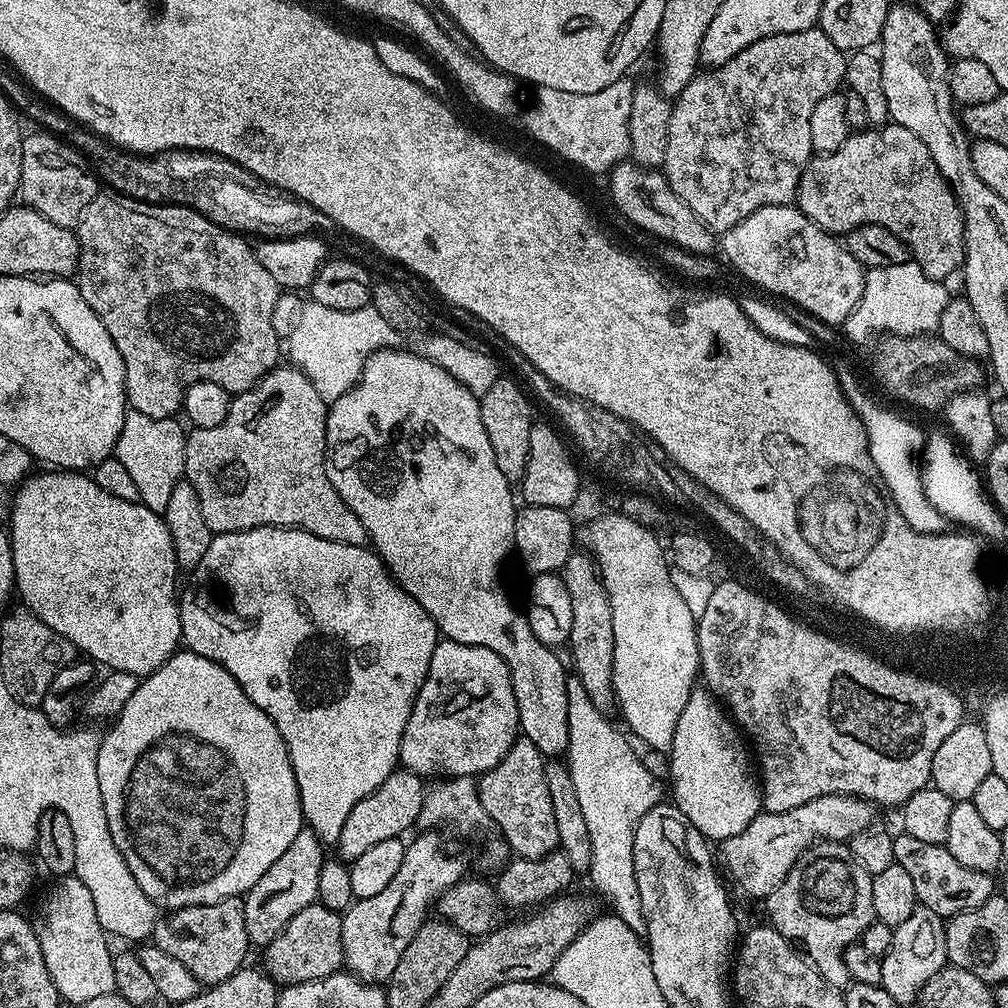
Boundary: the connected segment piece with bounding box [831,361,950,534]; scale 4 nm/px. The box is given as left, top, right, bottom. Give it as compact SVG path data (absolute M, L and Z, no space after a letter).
M833 361L831 365L848 405L858 414L866 430L871 460L880 473L889 496L898 506L899 513L910 522L911 528L918 530L919 533L941 534L947 531L950 526L949 520L936 510L924 490L921 456L925 444L925 431L921 431L914 423L882 406L866 388L860 378L860 370L854 363Z

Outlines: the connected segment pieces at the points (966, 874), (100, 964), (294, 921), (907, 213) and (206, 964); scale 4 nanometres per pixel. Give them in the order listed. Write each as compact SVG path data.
M903 834L893 835L892 841L895 863L910 874L917 901L923 907L934 910L934 914L951 918L960 912L974 910L997 891L996 884L992 881L995 879L989 873L962 866L962 862L958 862L958 858L954 858L954 854L950 854L945 845L921 842L918 838Z
M74 874L61 877L43 900L34 927L43 962L61 999L68 1005L83 1006L90 998L115 991L113 953L98 922L97 907L86 884Z
M319 902L306 906L306 910L298 910L298 914L294 914L287 926L263 949L263 971L280 986L310 982L341 971L344 968L344 951L340 918L341 913Z
M889 122L853 131L838 150L813 155L798 182L794 204L824 232L847 234L867 224L886 226L890 234L898 234L900 241L908 247L911 259L932 280L947 281L947 276L963 265L964 215L956 201L956 193L942 178L938 166L934 166L930 150L926 150L926 146L901 124Z
M231 896L222 902L169 911L157 919L150 940L158 950L166 950L170 958L178 958L178 962L182 962L182 966L186 966L186 970L190 970L190 974L194 974L201 985L226 982L226 978L245 967L247 960L244 959L250 949L243 899Z

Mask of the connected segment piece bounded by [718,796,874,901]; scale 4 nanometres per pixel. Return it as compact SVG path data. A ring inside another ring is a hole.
M823 796L814 798L814 802L794 806L794 810L761 811L759 816L752 819L750 826L742 830L742 834L719 841L719 867L728 871L729 878L746 895L763 901L774 890L778 890L778 886L782 886L794 862L798 862L801 854L813 844L822 840L846 842L854 834L869 831L873 827L872 811L873 805L859 796Z

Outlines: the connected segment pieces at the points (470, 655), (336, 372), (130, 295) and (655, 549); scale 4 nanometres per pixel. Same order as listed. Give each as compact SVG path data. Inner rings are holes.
M441 639L430 658L430 670L422 682L422 690L418 690L416 701L410 710L410 722L406 722L406 730L402 734L400 764L421 778L479 778L498 766L502 758L506 758L510 746L518 739L519 732L518 706L512 697L512 683L506 662L498 658L494 650Z
M311 302L300 309L298 326L294 326L294 334L286 337L286 356L293 365L310 378L314 390L324 401L331 402L342 398L360 380L364 364L371 352L380 348L391 348L397 343L398 333L378 310L371 306L359 308L353 312L330 310L330 306L322 306Z
M115 190L101 191L94 197L74 231L80 240L80 265L76 268L74 283L80 289L82 298L86 298L86 306L90 306L90 310L102 318L102 326L106 326L110 338L114 338L114 346L118 346L118 354L122 354L124 389L131 411L141 412L150 418L172 418L181 411L184 392L194 382L218 382L218 386L229 394L245 392L281 363L282 340L274 334L272 315L274 302L278 302L282 289L262 266L262 262L258 262L255 247L251 243L248 245L249 241L243 235L221 228L193 208L181 208L178 204L147 204L144 200L123 196Z
M609 511L608 516L597 515L587 521L588 529L584 532L584 540L587 551L596 558L596 565L600 567L600 577L604 580L606 594L610 598L610 615L614 617L614 694L616 695L616 708L622 719L628 723L627 731L631 733L637 741L649 744L652 748L671 749L674 730L678 726L678 717L682 715L682 709L686 706L686 698L690 698L692 689L697 687L698 673L700 670L700 655L698 654L698 642L696 641L697 617L690 614L685 600L679 596L678 590L674 590L672 581L673 569L670 567L669 557L666 555L666 548L660 545L657 534L651 527L639 524L636 520L624 516L618 511Z

